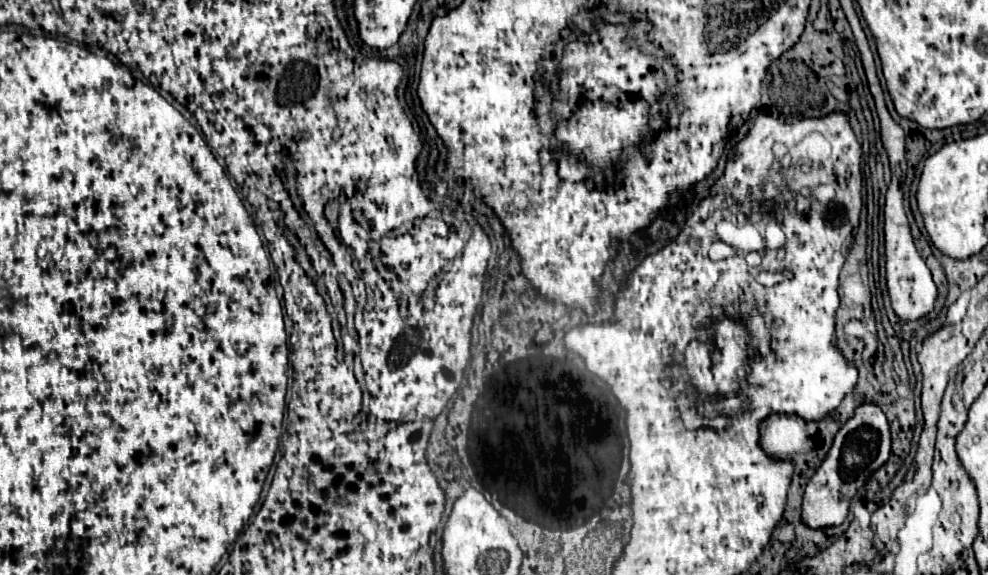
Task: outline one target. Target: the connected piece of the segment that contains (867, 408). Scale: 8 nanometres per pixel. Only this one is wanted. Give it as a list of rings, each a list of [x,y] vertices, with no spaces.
[[[864,402],[856,406],[854,416],[844,422],[844,426],[834,436],[834,444],[824,458],[822,466],[816,470],[812,480],[806,486],[802,520],[812,528],[838,526],[848,514],[850,500],[856,490],[866,482],[866,478],[880,468],[890,456],[890,426],[886,414],[874,402]]]

